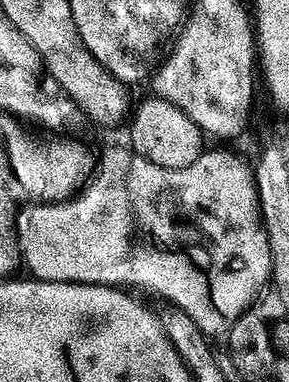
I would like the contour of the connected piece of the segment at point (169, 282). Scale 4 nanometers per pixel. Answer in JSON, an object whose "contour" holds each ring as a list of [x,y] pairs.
{"contour":[[[129,146],[110,147],[96,163],[96,174],[81,188],[81,191],[64,203],[38,203],[30,205],[17,212],[16,226],[18,229],[18,248],[22,254],[22,263],[27,267],[33,278],[44,283],[98,283],[101,287],[117,287],[132,289],[134,285],[150,287],[156,291],[165,302],[174,303],[208,337],[221,336],[229,331],[230,325],[251,310],[254,298],[262,286],[271,282],[270,274],[270,242],[266,236],[266,226],[262,223],[262,210],[258,207],[258,186],[254,183],[254,173],[251,164],[245,163],[238,155],[230,151],[203,150],[202,156],[192,165],[184,169],[164,169],[160,165],[152,165],[144,157],[140,157]]]}

